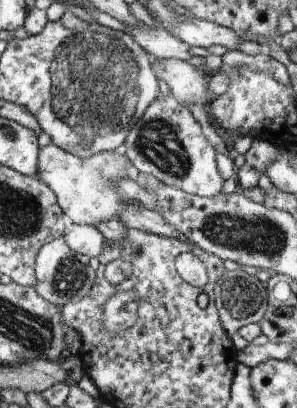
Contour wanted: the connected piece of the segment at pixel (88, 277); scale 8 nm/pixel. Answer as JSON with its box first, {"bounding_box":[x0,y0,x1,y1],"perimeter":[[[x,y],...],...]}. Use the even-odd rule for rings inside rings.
{"bounding_box":[33,237,97,309],"perimeter":[[[59,237],[42,246],[35,260],[35,276],[37,276],[37,282],[33,288],[59,309],[83,300],[97,280],[97,272],[89,265],[89,258],[79,256],[76,251],[71,250],[64,237]]]}

